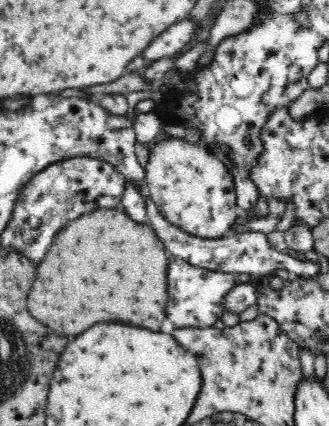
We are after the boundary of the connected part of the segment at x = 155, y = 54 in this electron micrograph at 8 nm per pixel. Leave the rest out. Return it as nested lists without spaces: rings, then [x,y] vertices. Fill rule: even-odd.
[[[188,18],[170,25],[150,42],[150,45],[142,53],[143,57],[155,62],[174,55],[174,53],[179,55],[179,52],[196,35],[197,27],[197,24]]]

